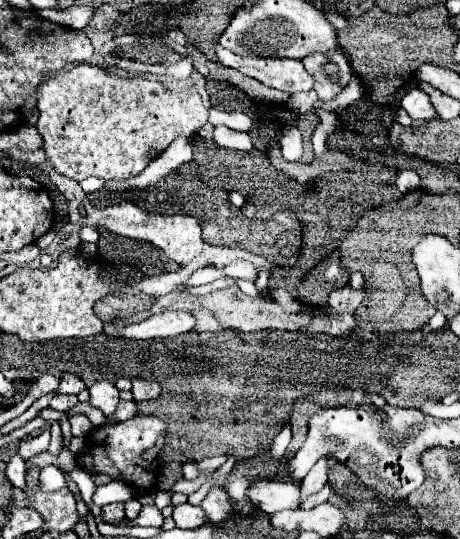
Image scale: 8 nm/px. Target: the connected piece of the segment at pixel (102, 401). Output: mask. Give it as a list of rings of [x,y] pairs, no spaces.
[[[93,383],[89,387],[91,407],[99,409],[105,417],[111,417],[119,405],[119,391],[113,383]]]

